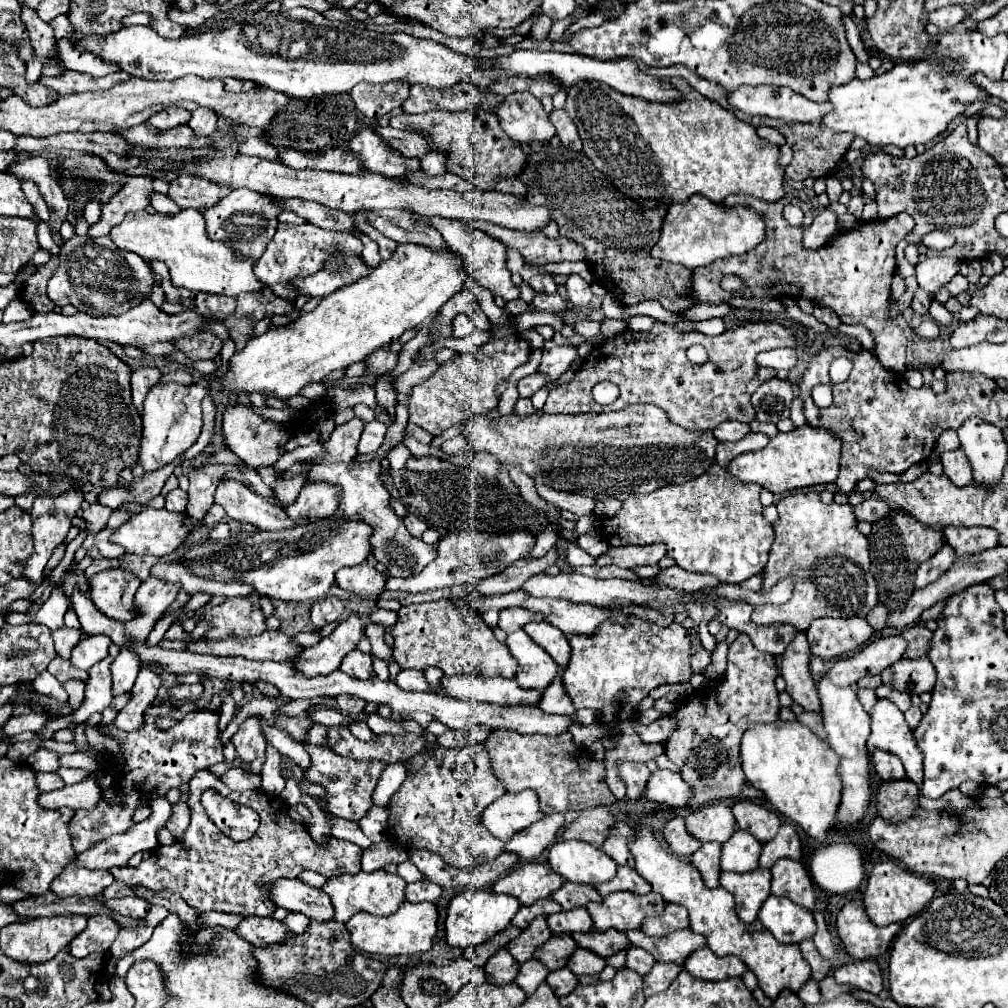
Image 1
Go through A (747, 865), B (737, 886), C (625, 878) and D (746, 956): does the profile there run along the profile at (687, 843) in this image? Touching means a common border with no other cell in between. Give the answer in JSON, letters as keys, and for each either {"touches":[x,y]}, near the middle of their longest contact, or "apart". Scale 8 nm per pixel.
{"A":"apart","B":"apart","C":"apart","D":{"touches":[676,853]}}

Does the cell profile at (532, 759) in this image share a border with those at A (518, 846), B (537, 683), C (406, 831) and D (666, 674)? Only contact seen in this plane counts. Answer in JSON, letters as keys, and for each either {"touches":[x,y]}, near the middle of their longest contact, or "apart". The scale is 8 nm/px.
{"A":{"touches":[553,814]},"B":"apart","C":{"touches":[492,769]},"D":{"touches":[606,783]}}

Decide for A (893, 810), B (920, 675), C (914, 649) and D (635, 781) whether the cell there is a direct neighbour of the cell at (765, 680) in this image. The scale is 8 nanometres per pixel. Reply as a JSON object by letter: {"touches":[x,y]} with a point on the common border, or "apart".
{"A":"apart","B":"apart","C":"apart","D":"apart"}

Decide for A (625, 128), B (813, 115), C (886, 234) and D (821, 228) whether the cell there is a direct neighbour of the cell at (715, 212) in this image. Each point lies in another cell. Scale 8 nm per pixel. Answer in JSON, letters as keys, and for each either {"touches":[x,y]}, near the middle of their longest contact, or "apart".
{"A":{"touches":[697,194]},"B":"apart","C":{"touches":[752,249]},"D":"apart"}

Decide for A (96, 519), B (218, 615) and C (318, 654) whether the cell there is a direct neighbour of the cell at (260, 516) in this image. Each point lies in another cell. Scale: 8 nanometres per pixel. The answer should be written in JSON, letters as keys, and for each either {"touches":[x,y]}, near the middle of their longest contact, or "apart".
{"A":"apart","B":"apart","C":"apart"}

